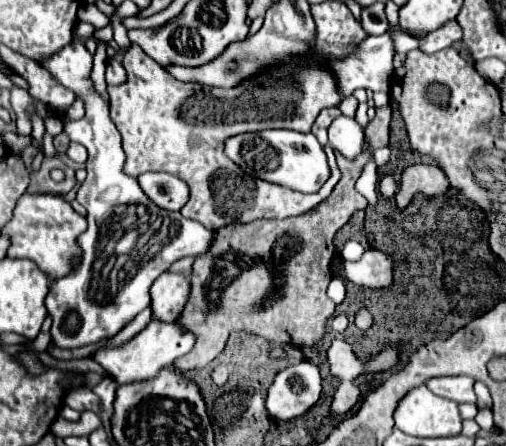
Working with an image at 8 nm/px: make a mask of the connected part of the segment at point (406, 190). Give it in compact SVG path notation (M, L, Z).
M414 164L408 166L401 176L400 191L395 195L398 208L408 206L414 194L424 192L426 196L438 196L444 194L450 184L444 172L436 164Z

